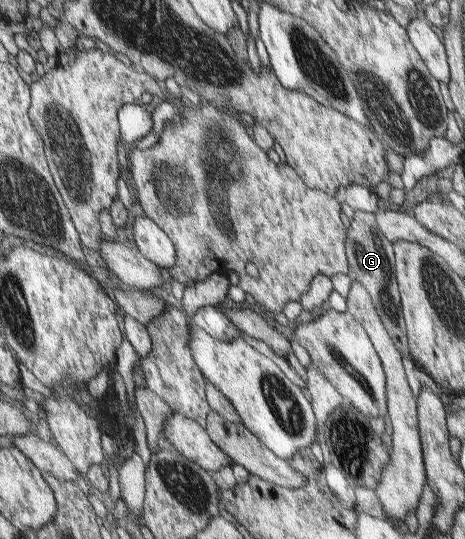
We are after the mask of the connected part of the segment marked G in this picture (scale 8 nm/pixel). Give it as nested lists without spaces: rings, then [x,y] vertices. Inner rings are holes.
[[[354,210],[350,220],[350,231],[346,231],[346,255],[350,255],[350,271],[346,275],[350,281],[358,281],[368,293],[386,333],[398,349],[400,355],[406,355],[406,337],[404,337],[404,321],[400,307],[400,294],[394,279],[394,252],[392,243],[376,230],[374,214]]]

